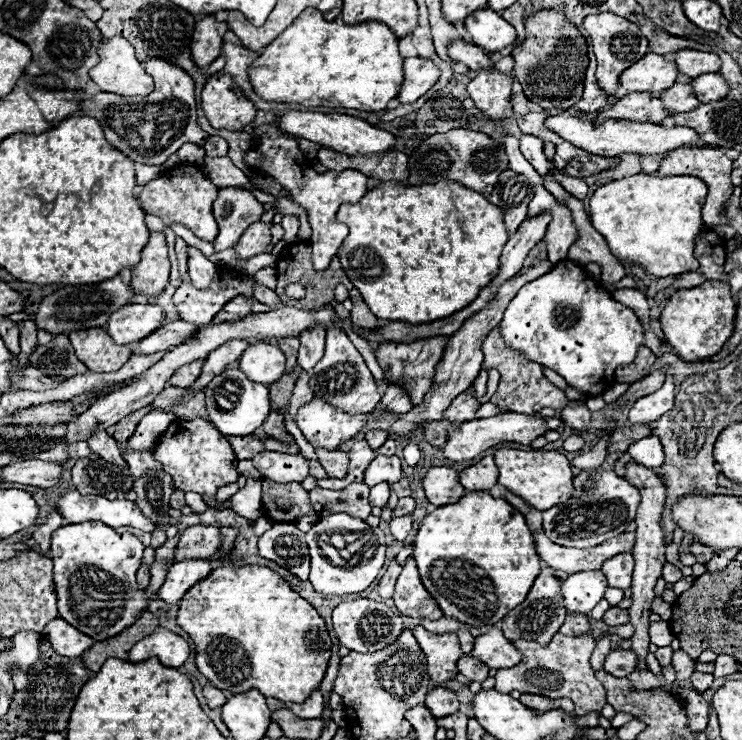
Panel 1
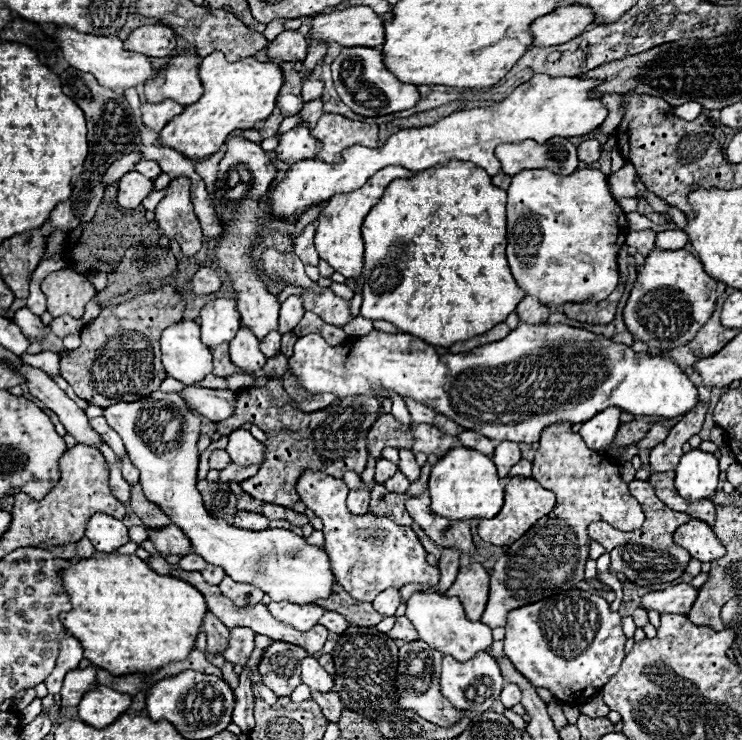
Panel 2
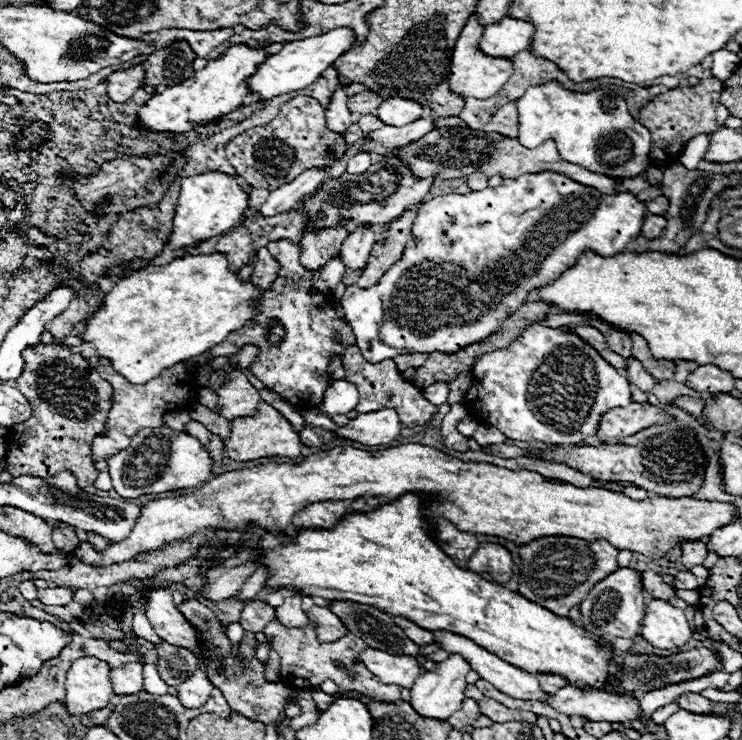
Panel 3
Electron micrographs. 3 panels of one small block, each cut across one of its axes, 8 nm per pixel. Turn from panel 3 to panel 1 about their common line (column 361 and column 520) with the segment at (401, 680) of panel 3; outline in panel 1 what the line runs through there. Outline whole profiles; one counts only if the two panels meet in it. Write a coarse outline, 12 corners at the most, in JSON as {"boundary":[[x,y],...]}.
{"boundary":[[496,626],[474,640],[472,656],[496,670],[522,654]]}

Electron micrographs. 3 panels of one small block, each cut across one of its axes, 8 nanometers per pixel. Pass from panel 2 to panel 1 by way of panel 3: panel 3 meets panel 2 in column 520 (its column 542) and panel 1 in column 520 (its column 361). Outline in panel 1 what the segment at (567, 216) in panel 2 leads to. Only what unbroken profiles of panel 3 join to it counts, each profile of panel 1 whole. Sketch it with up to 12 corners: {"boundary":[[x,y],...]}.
{"boundary":[[576,262],[518,290],[500,332],[584,396],[646,336]]}

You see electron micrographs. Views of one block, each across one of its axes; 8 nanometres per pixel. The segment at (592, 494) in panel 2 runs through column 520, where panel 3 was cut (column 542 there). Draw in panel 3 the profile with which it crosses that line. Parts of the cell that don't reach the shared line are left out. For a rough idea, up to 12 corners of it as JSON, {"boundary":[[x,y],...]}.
{"boundary":[[604,540],[520,544],[518,594],[568,616],[618,568]]}

